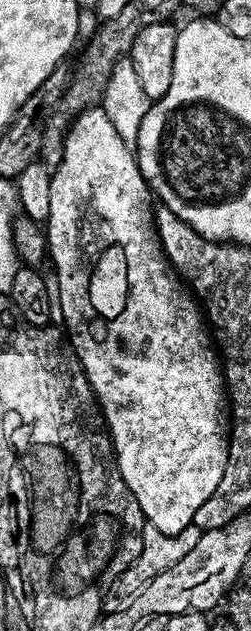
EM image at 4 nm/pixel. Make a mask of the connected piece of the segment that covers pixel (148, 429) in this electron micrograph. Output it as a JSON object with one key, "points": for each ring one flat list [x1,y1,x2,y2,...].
{"points":[[87,107,84,110,80,117,78,114,72,120,71,126,67,129,63,158,59,166,53,170,49,183,49,215,45,222,45,236,49,261,55,264,53,276,59,284,57,309,58,312,59,309,63,312,62,324,65,326,65,332,72,349,79,356,83,372,87,375,87,381,91,384,91,390,95,392,97,404,105,418,105,425,113,442,114,460,118,462,123,482,136,497,146,517,146,524,150,528,161,531,165,535,177,535,181,531,192,528,197,509,213,495,213,491,217,490,217,485,225,473,229,438,229,422,227,423,229,397,226,392,223,394,225,377,223,381,223,373,219,370,221,357,213,344,208,322,201,316,196,298,182,280,173,276,171,263,167,260,167,254,163,252,163,244,159,242,159,234,155,231,153,194,147,188,147,180,141,175,132,146,126,145,121,135,117,135,113,123,109,123,109,115,105,115,101,107]]}

